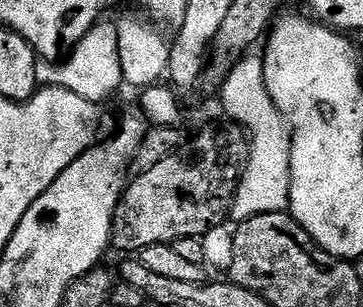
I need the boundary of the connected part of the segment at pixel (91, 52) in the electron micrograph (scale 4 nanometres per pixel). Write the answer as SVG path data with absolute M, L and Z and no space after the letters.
M98 21L96 25L82 37L73 50L68 52L67 57L60 61L45 61L40 64L39 71L43 76L43 83L46 87L62 87L71 93L79 93L79 97L87 97L87 101L98 105L104 104L104 99L109 99L120 87L123 87L123 69L119 65L119 33L118 24Z

